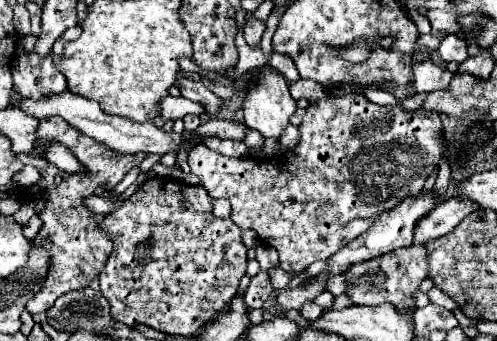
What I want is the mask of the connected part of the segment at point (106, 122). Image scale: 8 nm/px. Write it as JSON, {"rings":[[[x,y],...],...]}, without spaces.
{"rings":[[[68,90],[62,94],[52,94],[40,100],[32,100],[32,98],[20,98],[16,104],[20,110],[24,110],[28,116],[40,120],[40,118],[50,118],[50,116],[62,116],[70,126],[74,126],[76,130],[80,130],[82,134],[94,138],[96,142],[104,144],[106,148],[110,148],[116,154],[134,154],[134,152],[146,152],[146,154],[166,154],[170,150],[180,150],[184,144],[198,144],[202,142],[202,138],[182,138],[180,134],[174,132],[164,132],[162,128],[154,126],[152,122],[132,122],[128,118],[122,116],[110,116],[104,114],[100,110],[100,104],[96,100],[78,96],[78,94],[70,94]]]}

